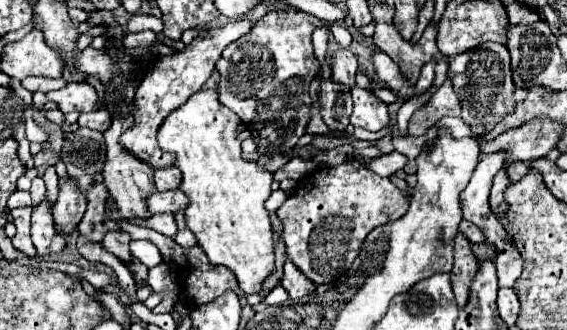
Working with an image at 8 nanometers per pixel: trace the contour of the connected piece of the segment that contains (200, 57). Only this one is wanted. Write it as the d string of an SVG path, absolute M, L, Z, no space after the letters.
M231 20L229 24L221 26L221 28L213 28L207 30L207 38L197 38L193 40L183 52L177 54L169 54L159 58L159 62L153 64L153 68L147 72L147 76L143 78L143 82L139 84L137 92L135 92L135 122L129 128L129 132L123 132L123 136L119 138L119 144L131 152L133 156L137 156L141 162L147 162L153 168L165 168L175 164L175 156L161 152L161 148L157 146L157 130L163 124L163 120L175 110L179 108L179 104L185 104L195 92L201 90L201 86L209 80L209 76L215 70L215 62L219 60L219 54L223 52L223 48L227 48L231 42L239 40L243 34L247 34L253 28L251 20Z

